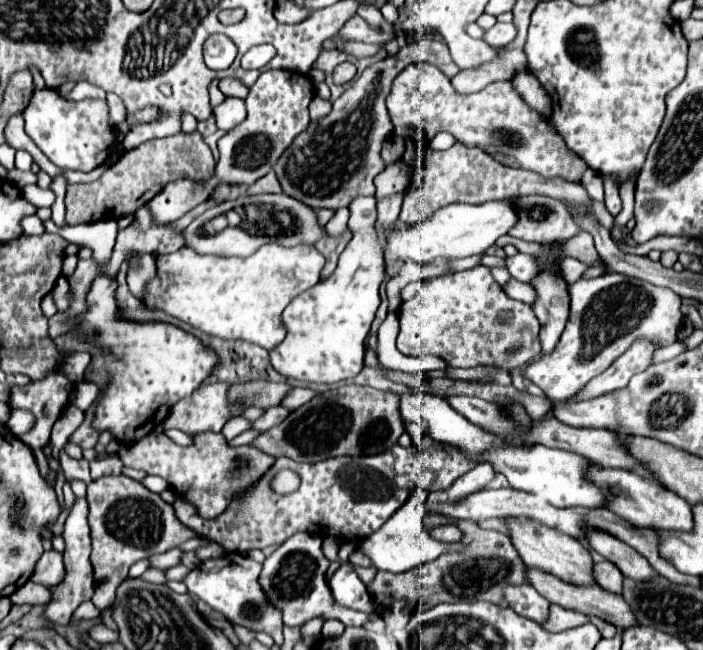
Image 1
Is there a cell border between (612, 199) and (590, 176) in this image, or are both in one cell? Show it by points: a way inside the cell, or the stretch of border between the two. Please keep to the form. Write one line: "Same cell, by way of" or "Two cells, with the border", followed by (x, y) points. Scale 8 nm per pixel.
Two cells, with the border (603, 177), (605, 190), (605, 198), (603, 202)

